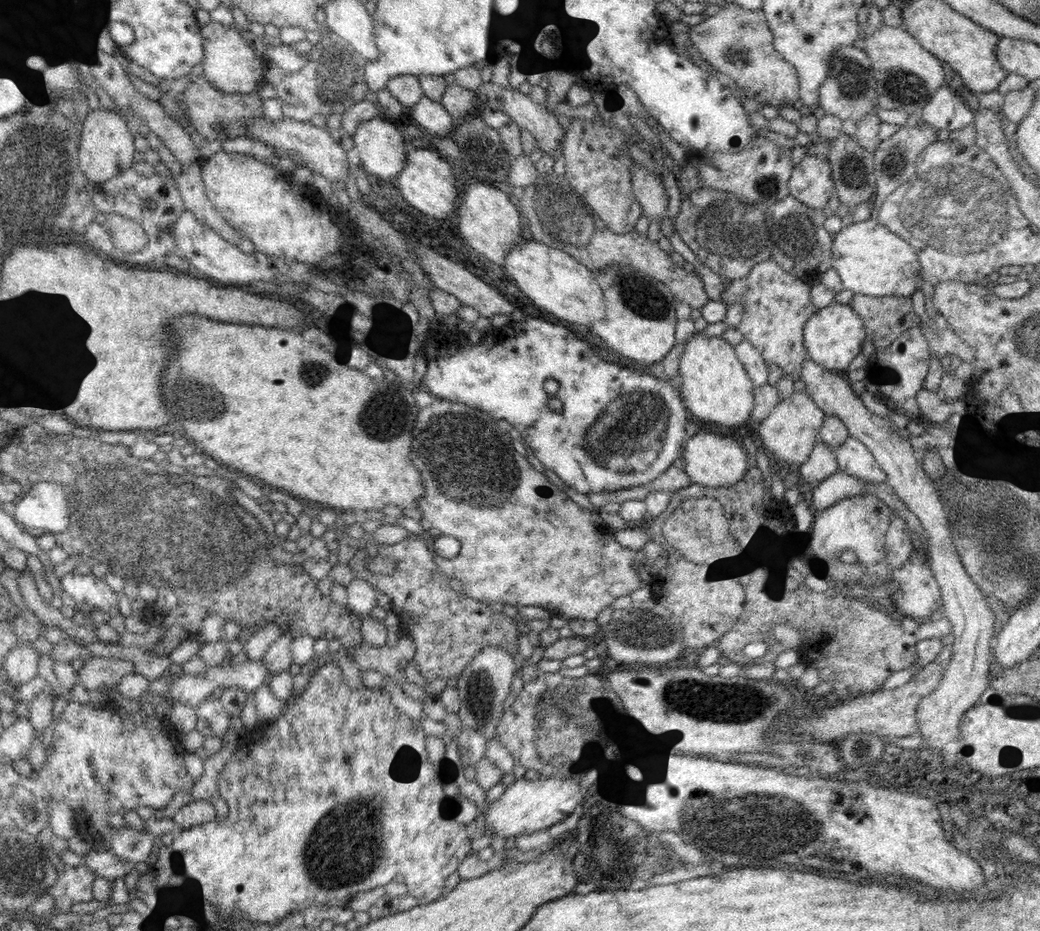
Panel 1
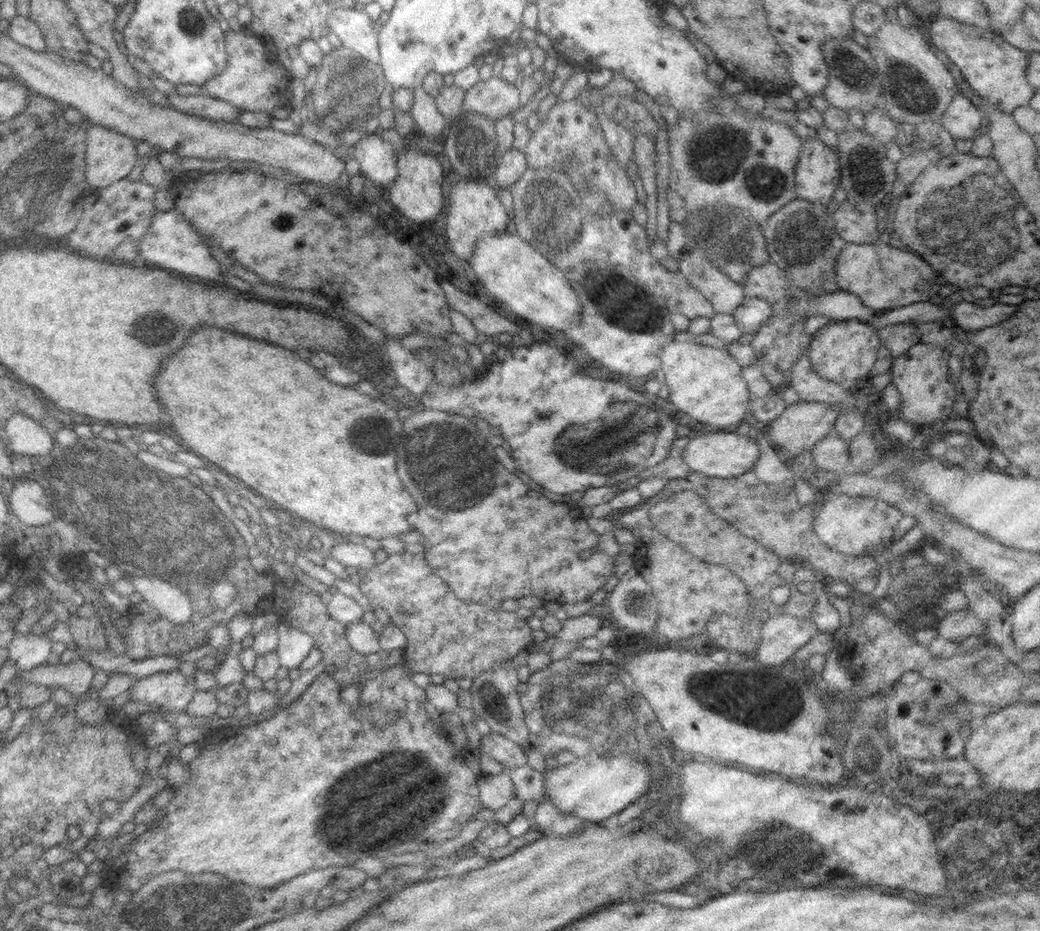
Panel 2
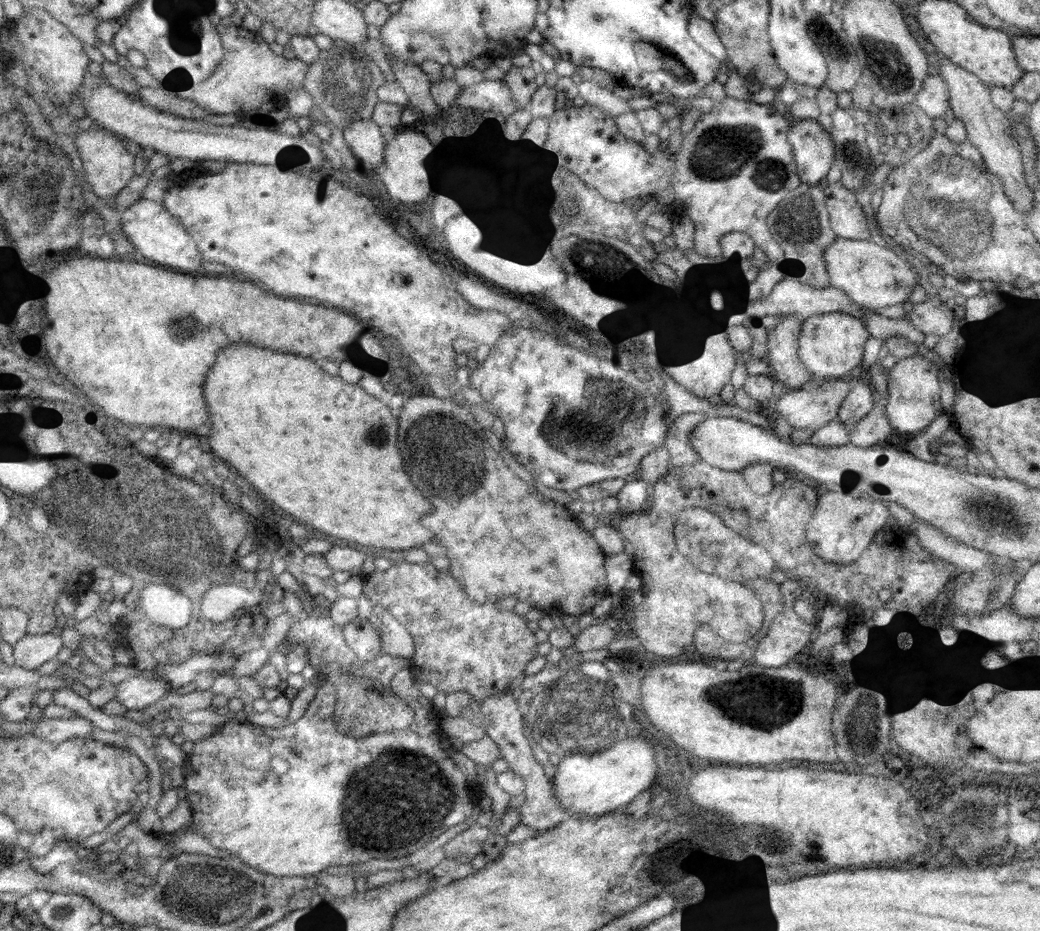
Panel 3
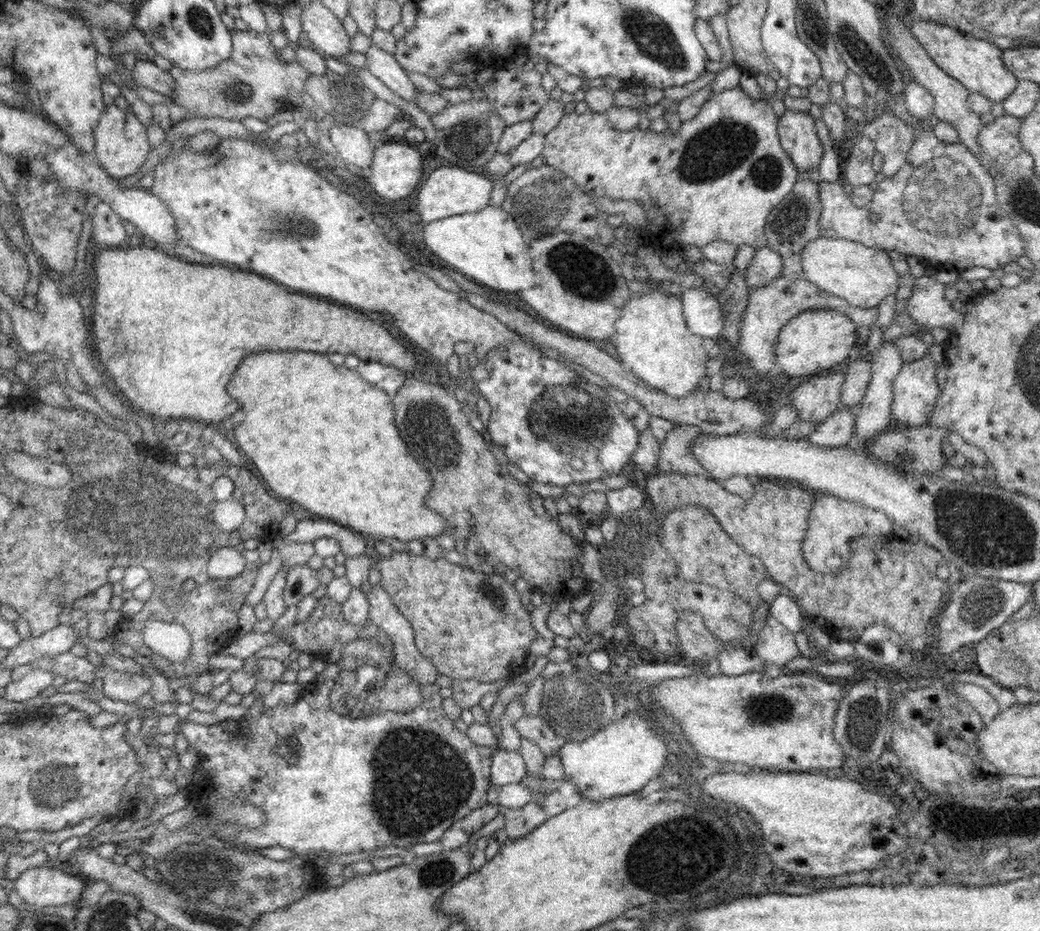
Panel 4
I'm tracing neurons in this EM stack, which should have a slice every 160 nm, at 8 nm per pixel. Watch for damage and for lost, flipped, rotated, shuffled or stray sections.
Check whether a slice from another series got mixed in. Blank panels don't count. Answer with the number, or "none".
none

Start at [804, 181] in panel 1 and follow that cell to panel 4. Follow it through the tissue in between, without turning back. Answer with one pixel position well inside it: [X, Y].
[796, 131]

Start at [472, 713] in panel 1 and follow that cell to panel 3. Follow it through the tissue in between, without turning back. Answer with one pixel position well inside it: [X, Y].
[499, 716]

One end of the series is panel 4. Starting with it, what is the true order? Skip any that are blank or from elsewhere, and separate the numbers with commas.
4, 3, 2, 1

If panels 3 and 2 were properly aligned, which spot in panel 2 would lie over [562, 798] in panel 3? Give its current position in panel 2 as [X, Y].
[580, 791]

